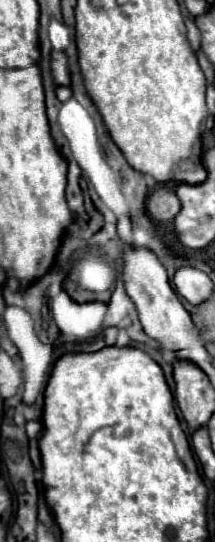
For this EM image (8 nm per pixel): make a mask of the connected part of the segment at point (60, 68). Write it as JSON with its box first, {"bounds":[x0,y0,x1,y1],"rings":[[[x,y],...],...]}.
{"bounds":[51,51,69,85],"rings":[[[63,51],[51,53],[51,73],[57,85],[69,85],[69,69],[67,69],[67,57]]]}

